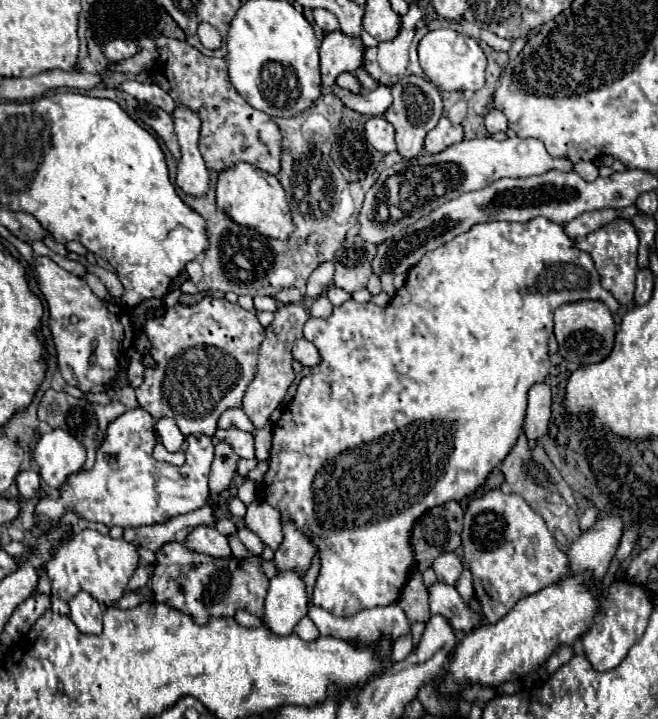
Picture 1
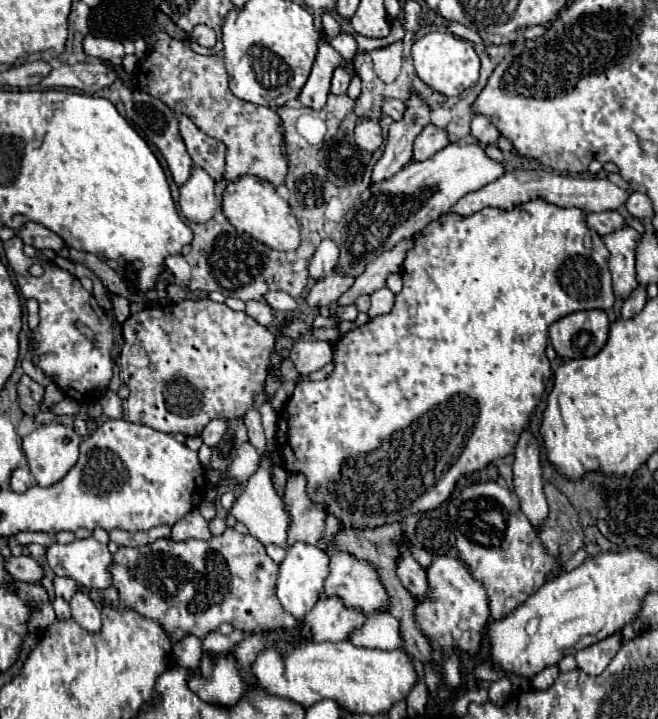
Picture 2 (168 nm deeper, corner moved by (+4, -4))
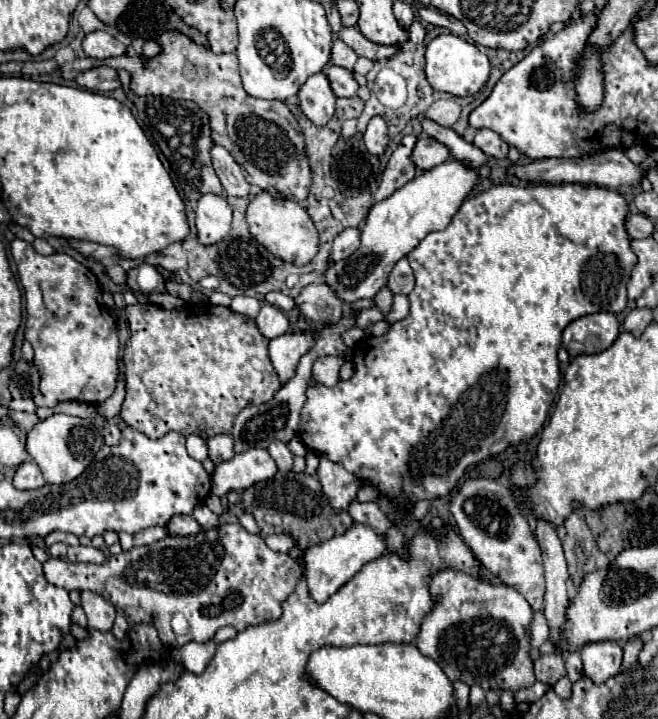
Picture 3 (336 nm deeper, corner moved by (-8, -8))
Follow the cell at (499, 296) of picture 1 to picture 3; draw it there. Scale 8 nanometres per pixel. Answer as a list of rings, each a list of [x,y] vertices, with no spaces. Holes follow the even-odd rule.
[[[506,183],[494,185],[488,191],[468,197],[446,229],[428,233],[418,243],[418,247],[412,249],[412,255],[408,255],[408,261],[416,275],[416,287],[408,295],[410,315],[402,321],[396,321],[386,335],[366,337],[354,347],[354,375],[350,379],[340,381],[334,387],[308,387],[308,399],[302,409],[298,431],[304,445],[316,453],[326,453],[332,461],[342,463],[350,473],[370,481],[372,485],[378,485],[382,493],[388,493],[388,497],[400,497],[404,493],[414,503],[420,499],[436,499],[448,495],[464,475],[468,465],[482,463],[490,455],[504,451],[508,445],[530,439],[544,425],[558,393],[560,367],[556,351],[562,343],[564,327],[582,315],[598,311],[620,313],[626,307],[626,283],[630,279],[632,267],[636,265],[636,255],[630,249],[630,235],[624,227],[628,213],[628,203],[618,191],[604,187],[586,187],[580,183],[536,187],[516,187]]]

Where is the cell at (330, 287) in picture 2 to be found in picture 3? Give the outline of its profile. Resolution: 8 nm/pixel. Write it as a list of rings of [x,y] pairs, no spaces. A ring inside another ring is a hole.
[[[326,283],[304,287],[294,301],[300,313],[318,325],[336,323],[344,313],[344,303]]]

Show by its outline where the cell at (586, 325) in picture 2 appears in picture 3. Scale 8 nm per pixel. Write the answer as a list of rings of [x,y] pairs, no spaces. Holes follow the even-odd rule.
[[[592,313],[572,321],[562,333],[562,347],[572,355],[590,355],[608,349],[620,333],[614,313]]]

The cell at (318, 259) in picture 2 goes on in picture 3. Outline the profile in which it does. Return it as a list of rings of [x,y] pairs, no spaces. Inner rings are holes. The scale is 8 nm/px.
[[[344,229],[336,239],[334,239],[334,247],[332,247],[332,261],[340,261],[346,259],[348,255],[352,255],[356,251],[356,247],[360,247],[360,229]]]

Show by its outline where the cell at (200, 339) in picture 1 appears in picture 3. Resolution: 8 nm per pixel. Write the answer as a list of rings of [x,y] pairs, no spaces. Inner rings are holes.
[[[136,303],[126,305],[124,313],[130,325],[130,339],[124,349],[126,399],[120,417],[128,427],[148,435],[150,439],[158,439],[168,431],[176,431],[184,437],[198,435],[202,439],[230,433],[236,415],[244,407],[270,401],[280,387],[276,369],[268,357],[268,339],[260,335],[254,321],[234,313],[230,307],[206,303],[166,311],[152,303]]]

